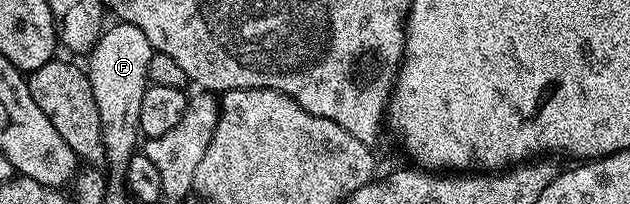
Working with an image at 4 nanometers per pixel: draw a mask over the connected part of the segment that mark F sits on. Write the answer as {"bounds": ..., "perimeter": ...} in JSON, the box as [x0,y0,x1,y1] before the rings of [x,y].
{"bounds":[87,21,155,173],"perimeter":[[[120,21],[114,24],[114,27],[109,25],[102,30],[99,41],[89,52],[87,74],[91,81],[91,93],[95,93],[95,106],[99,109],[99,121],[103,129],[104,162],[109,163],[111,170],[123,173],[142,138],[139,109],[143,109],[143,93],[150,86],[147,65],[151,65],[151,57],[155,52],[147,37],[143,37],[135,25]]]}

